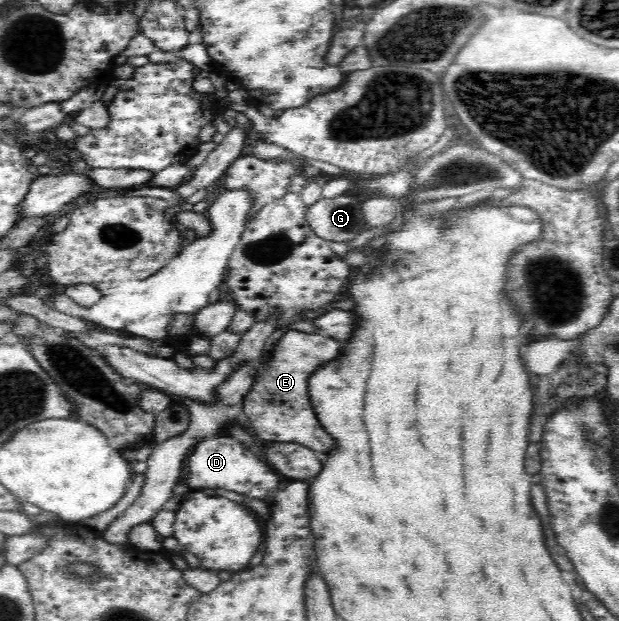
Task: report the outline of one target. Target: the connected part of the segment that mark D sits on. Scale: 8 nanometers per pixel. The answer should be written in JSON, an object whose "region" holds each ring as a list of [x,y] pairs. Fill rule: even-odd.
{"region":[[[226,433],[219,437],[207,437],[199,441],[188,456],[185,471],[187,477],[184,481],[191,490],[224,488],[270,502],[273,496],[271,488],[279,486],[279,476],[265,462],[261,462],[253,451]]]}

